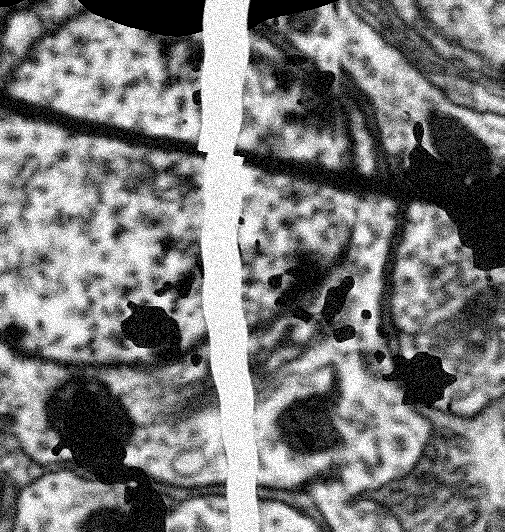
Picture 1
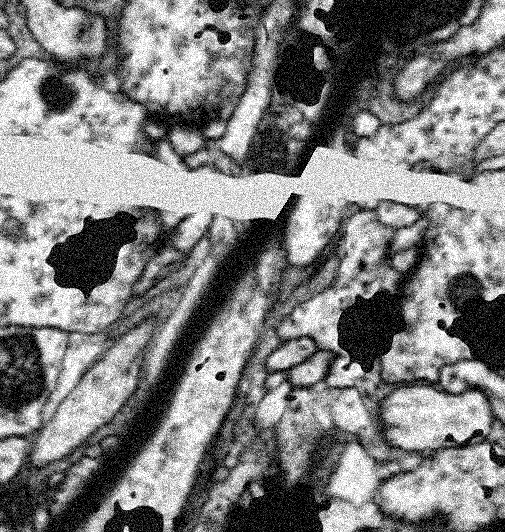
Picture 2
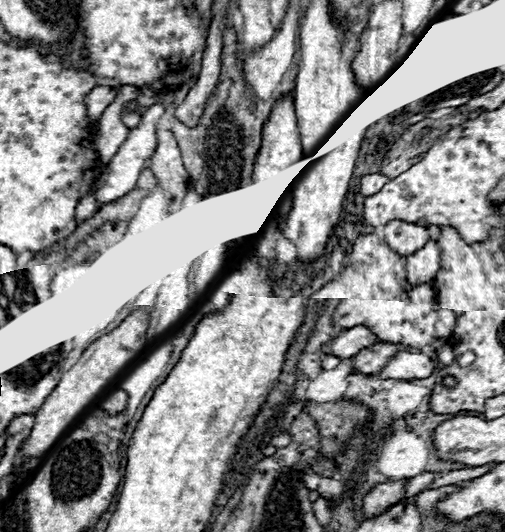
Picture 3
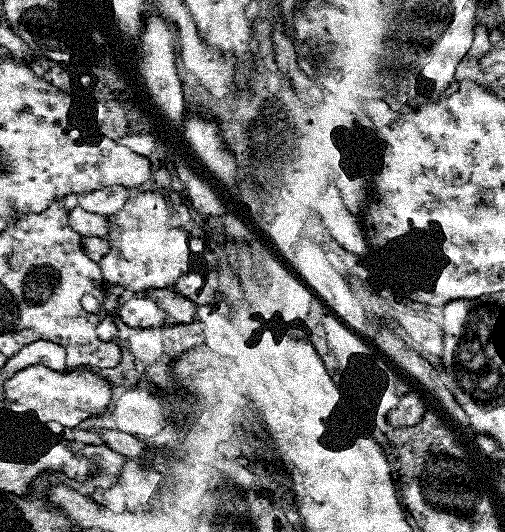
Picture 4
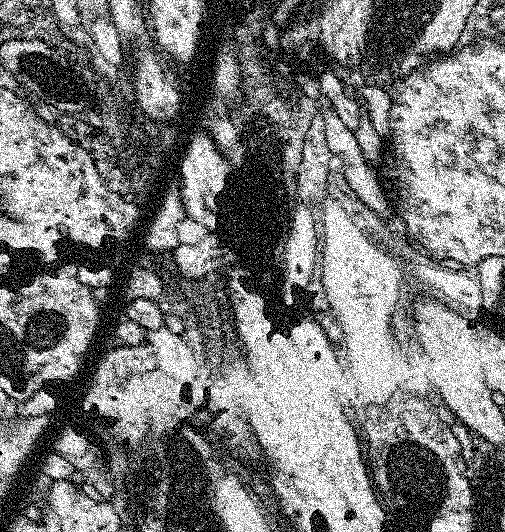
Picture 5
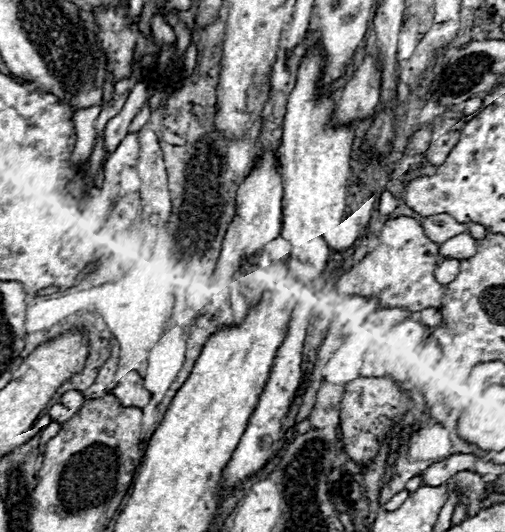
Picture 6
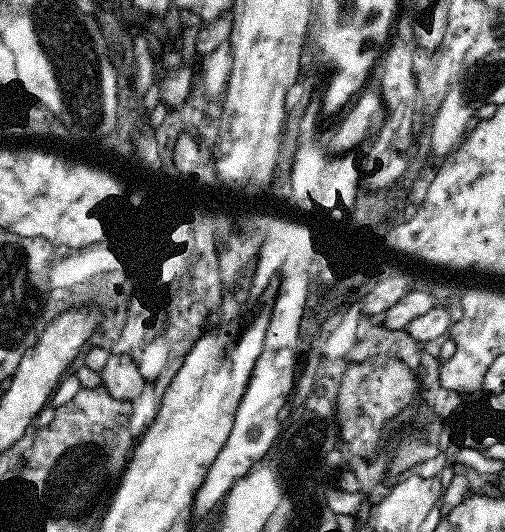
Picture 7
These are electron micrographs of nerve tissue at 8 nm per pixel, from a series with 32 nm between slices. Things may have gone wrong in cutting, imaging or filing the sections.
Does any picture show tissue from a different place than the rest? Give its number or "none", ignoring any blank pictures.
1

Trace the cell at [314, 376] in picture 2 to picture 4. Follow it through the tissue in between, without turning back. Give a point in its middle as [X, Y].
[181, 311]

